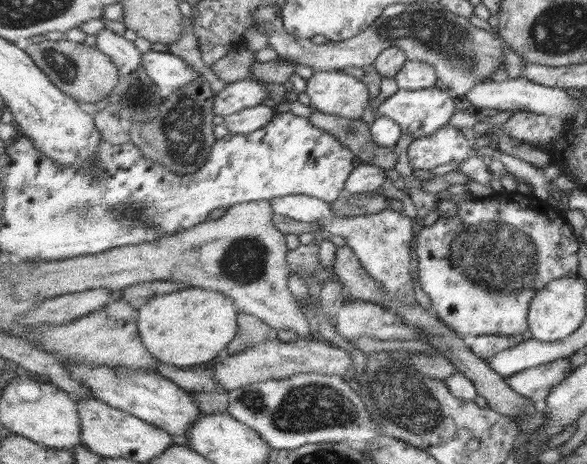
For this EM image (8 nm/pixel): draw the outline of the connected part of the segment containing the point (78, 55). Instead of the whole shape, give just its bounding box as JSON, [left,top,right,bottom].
[26,40,122,103]

